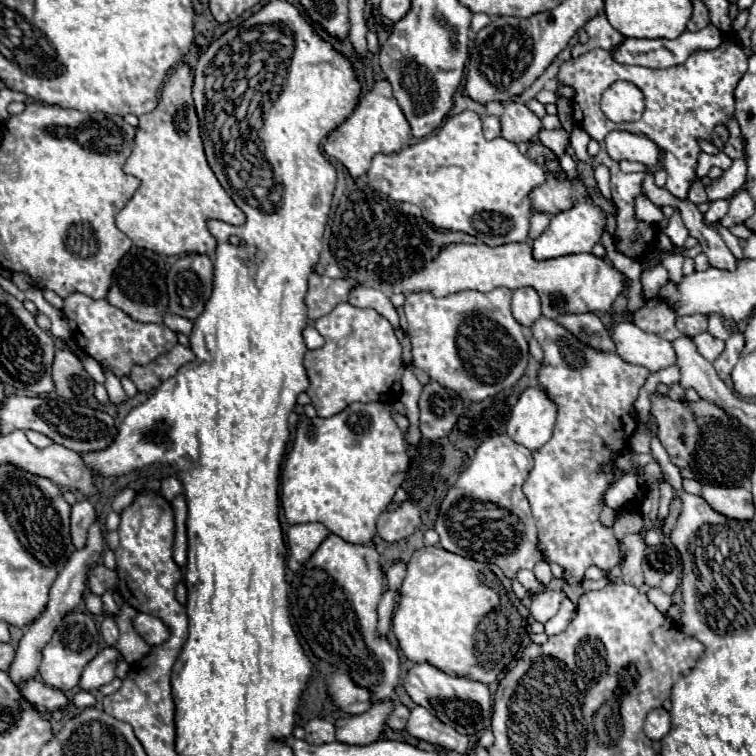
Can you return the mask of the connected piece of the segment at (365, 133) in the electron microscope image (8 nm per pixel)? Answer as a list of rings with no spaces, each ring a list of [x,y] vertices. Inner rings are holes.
[[[378,81],[374,89],[362,97],[354,113],[326,137],[324,153],[340,161],[348,169],[348,173],[354,179],[358,179],[368,171],[370,161],[376,153],[398,153],[402,147],[408,145],[408,141],[410,141],[410,125],[396,97],[392,95],[392,87],[388,81]]]

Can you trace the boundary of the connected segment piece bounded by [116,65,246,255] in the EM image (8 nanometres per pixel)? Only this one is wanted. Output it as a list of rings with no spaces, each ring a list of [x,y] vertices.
[[[180,65],[172,73],[162,89],[158,107],[140,117],[136,147],[124,171],[138,177],[142,185],[116,215],[116,227],[126,233],[136,247],[150,249],[158,255],[204,255],[218,247],[218,241],[206,227],[208,219],[220,219],[232,225],[246,221],[242,209],[230,199],[206,163],[192,103],[192,75],[188,65]]]

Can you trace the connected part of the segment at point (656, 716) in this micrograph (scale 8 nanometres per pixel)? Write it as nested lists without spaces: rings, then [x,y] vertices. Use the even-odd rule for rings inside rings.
[[[664,707],[654,709],[644,723],[644,733],[652,739],[652,741],[660,741],[666,733],[670,731],[670,715],[668,711],[664,711]]]

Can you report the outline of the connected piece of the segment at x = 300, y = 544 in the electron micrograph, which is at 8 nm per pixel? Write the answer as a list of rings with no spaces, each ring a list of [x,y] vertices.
[[[302,523],[288,529],[288,567],[298,571],[306,557],[314,555],[314,549],[328,537],[328,529],[322,523]]]

